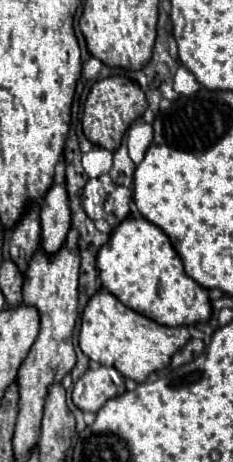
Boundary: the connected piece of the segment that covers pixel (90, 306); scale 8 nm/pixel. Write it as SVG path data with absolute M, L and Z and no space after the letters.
M99 291L89 299L83 319L81 319L81 333L79 333L79 347L81 351L105 365L115 367L121 371L123 377L133 379L135 383L143 383L151 373L159 373L161 369L169 367L171 357L191 339L187 327L165 327L159 325L133 309L119 303L117 297L109 295L107 291Z

